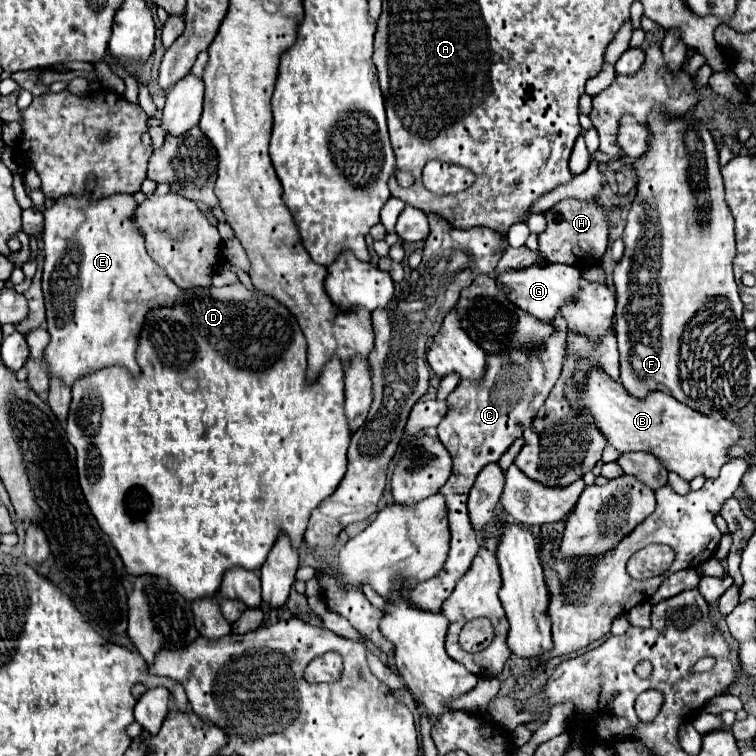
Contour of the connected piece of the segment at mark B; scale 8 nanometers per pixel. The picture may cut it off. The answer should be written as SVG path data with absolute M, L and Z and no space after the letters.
M591 370L583 390L569 386L567 400L591 412L595 424L613 448L619 452L655 454L669 472L677 472L687 482L697 476L719 476L721 466L729 460L729 448L743 438L735 422L695 412L665 392L651 392L645 400L637 400L625 392L623 384L613 382L603 370Z

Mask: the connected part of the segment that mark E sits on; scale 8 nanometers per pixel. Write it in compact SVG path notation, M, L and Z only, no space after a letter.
M119 194L119 196L107 196L103 200L87 200L87 196L61 196L55 200L55 204L51 208L45 210L45 230L43 230L43 254L45 254L45 264L43 264L43 296L45 296L45 306L47 306L47 330L49 330L49 344L45 348L45 360L49 364L49 372L57 378L61 378L67 386L73 386L75 380L83 378L85 374L99 370L103 366L123 366L127 368L133 376L139 376L141 370L135 362L135 350L137 350L137 336L141 332L141 324L145 314L155 308L155 306L167 306L173 304L183 292L181 288L167 276L167 272L163 272L163 268L159 268L151 256L145 250L145 240L143 240L143 232L139 232L139 228L135 228L135 208L137 202L131 194Z

